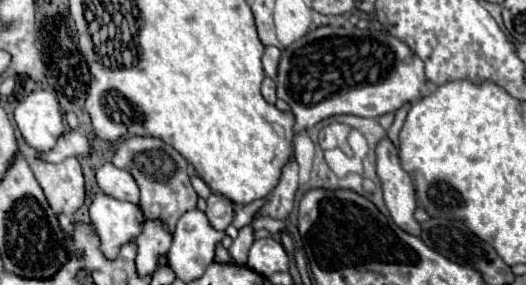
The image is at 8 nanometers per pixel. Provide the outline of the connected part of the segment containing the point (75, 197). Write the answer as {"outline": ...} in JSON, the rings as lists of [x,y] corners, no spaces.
{"outline":[[[72,156],[60,164],[46,164],[34,160],[30,166],[50,208],[56,214],[74,214],[84,204],[84,176],[80,162]]]}

